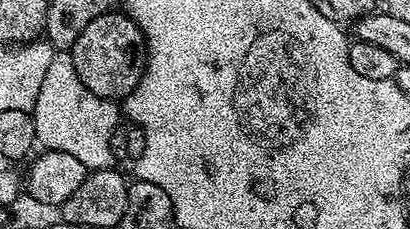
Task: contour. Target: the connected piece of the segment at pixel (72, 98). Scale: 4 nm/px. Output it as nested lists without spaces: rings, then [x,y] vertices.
[[[56,51],[53,61],[49,61],[49,69],[45,72],[45,82],[41,84],[41,93],[37,93],[34,109],[35,137],[43,151],[82,152],[83,119],[99,119],[104,140],[112,136],[113,129],[120,126],[121,111],[110,99],[97,97],[77,77],[77,69],[73,65],[70,51]]]

